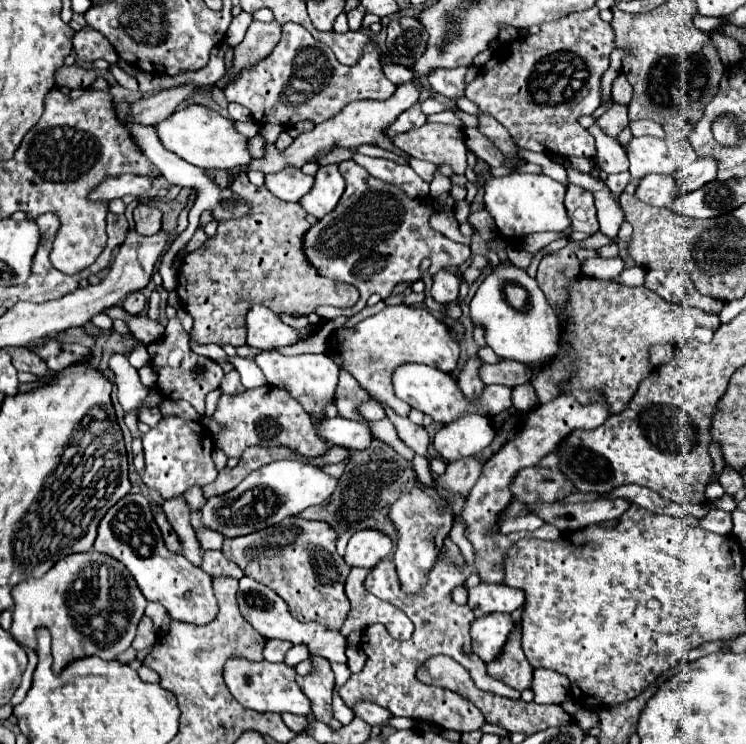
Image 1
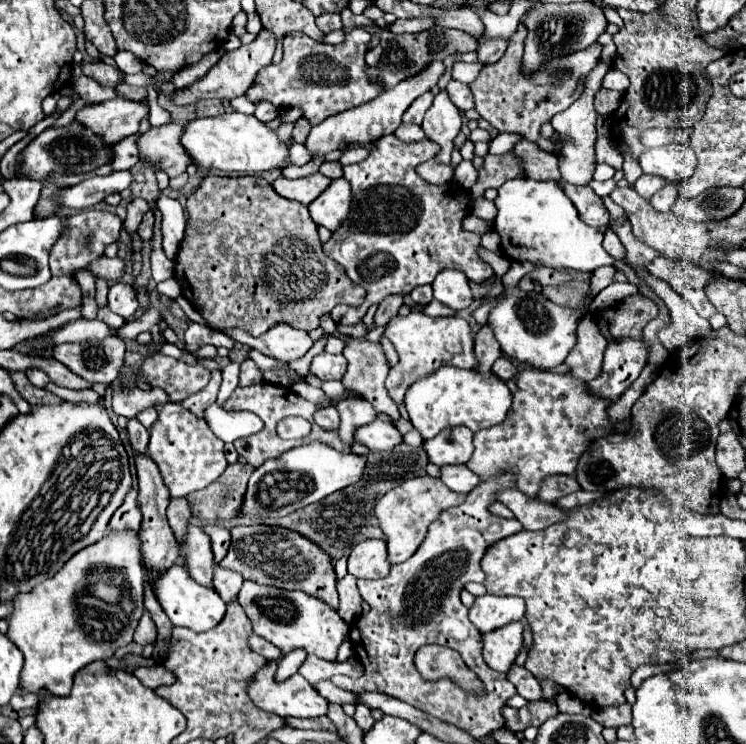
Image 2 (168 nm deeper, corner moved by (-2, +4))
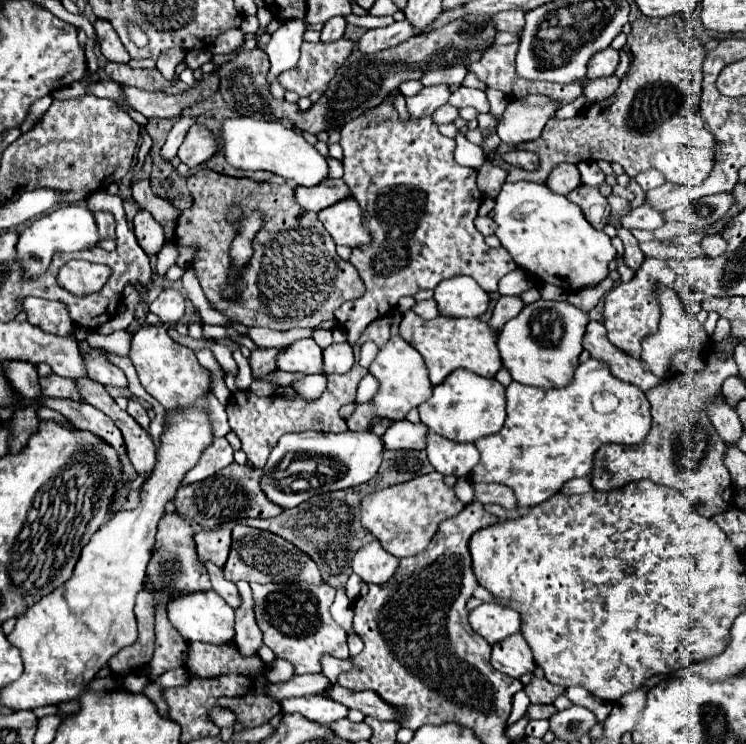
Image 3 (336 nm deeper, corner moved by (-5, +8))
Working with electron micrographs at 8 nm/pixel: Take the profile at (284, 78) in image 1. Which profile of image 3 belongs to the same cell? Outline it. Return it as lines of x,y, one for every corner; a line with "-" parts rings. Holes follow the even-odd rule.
344,38
330,44
302,42
302,54
296,68
280,74
282,86
300,96
310,96
314,90
324,92
336,70
350,56
352,48
354,44

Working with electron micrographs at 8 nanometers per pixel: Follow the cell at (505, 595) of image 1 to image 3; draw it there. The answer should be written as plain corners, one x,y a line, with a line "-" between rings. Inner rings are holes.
486,602
470,612
470,626
490,646
494,646
520,630
520,616
506,606

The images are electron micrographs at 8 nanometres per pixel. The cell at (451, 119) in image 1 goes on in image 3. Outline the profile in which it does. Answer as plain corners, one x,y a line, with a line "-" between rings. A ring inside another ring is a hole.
480,113
477,117
477,121
478,128
482,134
496,130
497,122
489,113

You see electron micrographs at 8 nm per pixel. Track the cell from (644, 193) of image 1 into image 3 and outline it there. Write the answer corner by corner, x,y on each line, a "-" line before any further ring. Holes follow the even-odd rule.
654,168
636,174
634,180
638,182
638,186
640,186
644,192
648,192
648,190
652,190
652,188
658,188
658,186
662,186
662,184
666,182
666,180
662,178
662,174
660,174
658,170
654,170

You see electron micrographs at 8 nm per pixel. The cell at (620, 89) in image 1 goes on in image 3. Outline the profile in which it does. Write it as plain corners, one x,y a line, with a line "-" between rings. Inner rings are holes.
606,76
606,78
598,78
598,80
584,80
584,96
590,100
590,102
598,102
598,100
604,100
608,98
620,84
618,76

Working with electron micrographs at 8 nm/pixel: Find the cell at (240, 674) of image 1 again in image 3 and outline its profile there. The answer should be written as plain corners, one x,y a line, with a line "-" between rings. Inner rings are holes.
306,696
306,698
290,698
286,702
280,704
282,712
286,714
302,714
304,718
318,722
318,724
332,724
336,720
342,720
348,716
348,708
338,704
338,702
330,702
330,698
324,696

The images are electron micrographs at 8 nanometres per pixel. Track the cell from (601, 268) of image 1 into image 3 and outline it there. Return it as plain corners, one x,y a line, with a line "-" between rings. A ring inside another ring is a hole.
538,300
534,304
528,304
498,332
498,352
502,366
510,372
514,382
544,390
564,388
572,382
570,378
574,378
586,324
588,314
568,302

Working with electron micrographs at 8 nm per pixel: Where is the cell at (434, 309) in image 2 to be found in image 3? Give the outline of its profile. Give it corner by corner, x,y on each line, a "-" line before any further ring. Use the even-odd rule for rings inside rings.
434,300
416,302
416,304
412,306
412,310
414,310
420,318
424,318
424,320
432,320
432,318
438,316
438,308
436,308
436,302
434,302

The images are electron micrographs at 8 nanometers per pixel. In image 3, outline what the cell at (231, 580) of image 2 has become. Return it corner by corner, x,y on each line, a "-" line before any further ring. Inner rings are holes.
248,582
236,584
242,594
242,606
236,610
236,638
234,644
242,656
254,656
262,646
262,632
254,620
254,602

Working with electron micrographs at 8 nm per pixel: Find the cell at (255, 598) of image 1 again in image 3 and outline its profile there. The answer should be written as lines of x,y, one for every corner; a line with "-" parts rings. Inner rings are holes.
252,582
252,592
254,592
254,612
256,612
256,622
262,630
262,634
266,636
266,646
276,654
276,658
288,660
294,666
294,674
318,674
322,670
320,660
324,654
332,656
332,658
350,658
348,652
348,644
346,644
346,630
340,628
332,614
330,614
330,606
334,602
336,590
328,584
320,584
320,586
312,586
308,582
292,582
292,584
258,584

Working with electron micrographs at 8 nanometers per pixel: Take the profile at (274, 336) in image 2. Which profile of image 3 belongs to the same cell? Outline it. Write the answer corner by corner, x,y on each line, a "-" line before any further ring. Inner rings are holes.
312,338
296,340
282,352
282,358
278,358
278,368
284,372
324,374
322,348

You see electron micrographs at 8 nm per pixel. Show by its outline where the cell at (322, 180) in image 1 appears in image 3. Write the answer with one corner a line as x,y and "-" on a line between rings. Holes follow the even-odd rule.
346,198
346,202
322,210
318,218
338,246
358,248
372,240
368,228
362,224
362,210
354,198

